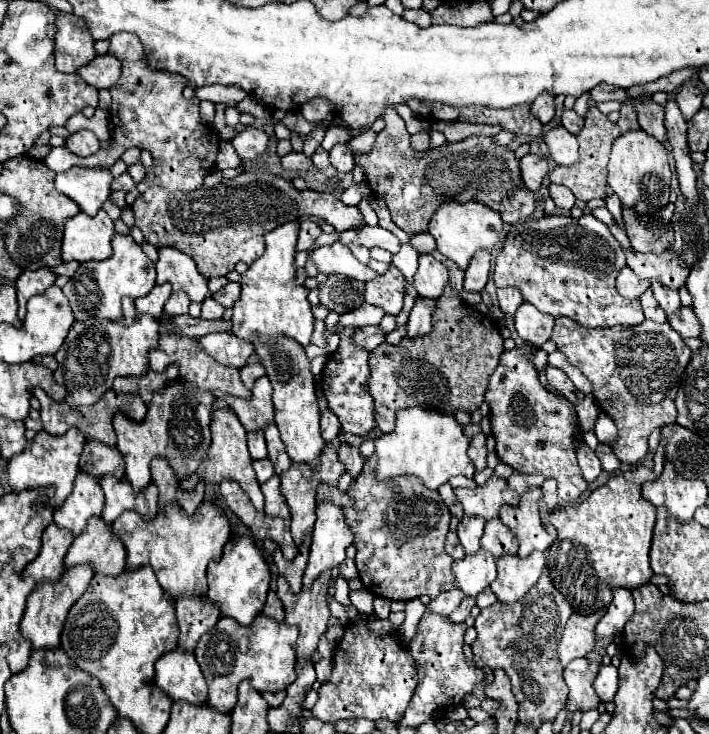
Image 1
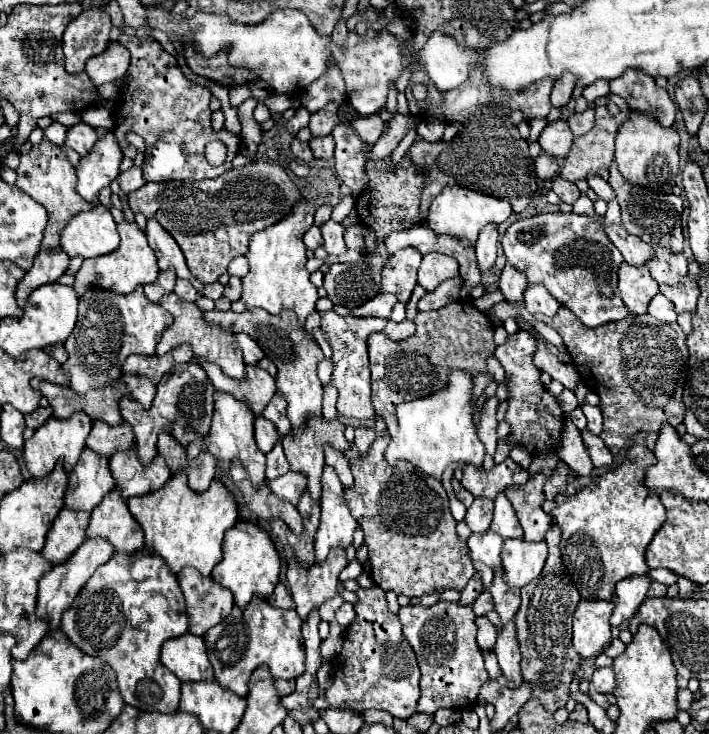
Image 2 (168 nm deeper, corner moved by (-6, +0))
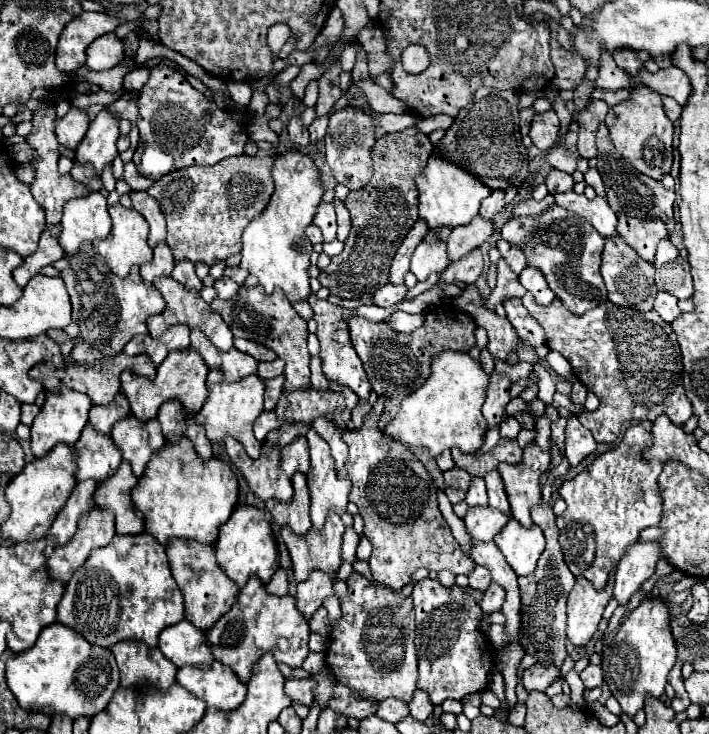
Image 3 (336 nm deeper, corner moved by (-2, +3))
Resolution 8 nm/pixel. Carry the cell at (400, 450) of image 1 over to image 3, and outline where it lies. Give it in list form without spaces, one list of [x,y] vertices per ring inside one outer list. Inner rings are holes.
[[[442,352],[432,358],[430,378],[422,388],[404,398],[398,414],[388,422],[384,436],[394,438],[406,446],[428,450],[430,458],[440,456],[444,450],[458,448],[464,454],[476,452],[484,444],[486,422],[480,412],[486,398],[488,376],[480,362],[472,360],[470,354]]]

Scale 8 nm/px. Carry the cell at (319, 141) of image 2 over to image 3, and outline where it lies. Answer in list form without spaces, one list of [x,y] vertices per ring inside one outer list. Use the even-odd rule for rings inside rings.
[[[324,116],[324,118],[316,118],[316,120],[312,122],[312,126],[308,128],[308,130],[310,130],[310,140],[312,140],[312,142],[324,140],[324,136],[326,136],[326,128],[328,128],[328,116]]]

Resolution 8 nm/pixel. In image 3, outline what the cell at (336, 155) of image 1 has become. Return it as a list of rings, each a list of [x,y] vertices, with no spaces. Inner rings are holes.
[[[356,108],[336,110],[330,114],[330,126],[324,142],[326,142],[326,162],[332,168],[332,174],[338,180],[338,184],[348,186],[350,190],[360,190],[362,186],[366,186],[368,180],[372,178],[370,150],[376,142],[372,118]]]

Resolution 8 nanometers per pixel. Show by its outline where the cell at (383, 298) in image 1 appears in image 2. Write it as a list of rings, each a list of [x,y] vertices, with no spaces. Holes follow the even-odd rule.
[[[406,247],[394,253],[382,269],[382,291],[396,295],[402,303],[408,303],[416,285],[420,259],[422,255],[416,251],[416,247]]]

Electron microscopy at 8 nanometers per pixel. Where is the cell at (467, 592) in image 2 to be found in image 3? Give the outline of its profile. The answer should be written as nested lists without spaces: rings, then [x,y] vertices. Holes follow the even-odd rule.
[[[476,566],[476,568],[470,572],[468,580],[470,580],[470,588],[480,590],[480,592],[488,590],[488,586],[490,586],[490,582],[492,582],[490,572],[488,572],[488,570],[484,570],[484,566]]]

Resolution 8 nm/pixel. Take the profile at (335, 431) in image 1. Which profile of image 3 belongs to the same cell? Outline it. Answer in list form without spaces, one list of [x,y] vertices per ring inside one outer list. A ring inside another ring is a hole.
[[[312,356],[310,370],[312,370],[312,378],[310,378],[310,382],[312,382],[312,388],[326,392],[326,390],[330,388],[330,382],[328,382],[328,380],[324,378],[324,374],[322,374],[322,368],[320,368],[320,358],[318,358],[318,356]]]

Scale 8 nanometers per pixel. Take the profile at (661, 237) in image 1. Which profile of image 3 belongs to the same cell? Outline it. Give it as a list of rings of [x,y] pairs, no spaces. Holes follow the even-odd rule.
[[[600,124],[598,128],[598,138],[596,138],[596,144],[598,144],[598,172],[604,180],[604,186],[606,186],[606,198],[608,198],[608,204],[610,208],[616,212],[616,214],[628,214],[628,216],[636,216],[636,218],[660,218],[668,232],[672,234],[674,232],[674,190],[666,190],[662,186],[662,182],[658,180],[652,180],[644,174],[640,174],[634,166],[630,166],[614,148],[612,140],[610,140],[610,134],[608,134],[608,128],[606,124]]]

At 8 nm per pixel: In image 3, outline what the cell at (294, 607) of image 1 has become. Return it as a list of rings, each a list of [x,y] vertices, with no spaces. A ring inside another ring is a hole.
[[[330,514],[320,532],[312,528],[308,534],[298,536],[288,526],[282,528],[282,540],[292,558],[292,578],[296,584],[304,582],[304,578],[314,570],[322,570],[334,578],[342,564],[340,548],[344,530],[346,526],[338,514]]]

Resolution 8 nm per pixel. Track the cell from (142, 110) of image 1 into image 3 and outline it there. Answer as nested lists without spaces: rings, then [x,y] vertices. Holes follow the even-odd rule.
[[[160,62],[138,94],[140,118],[136,122],[142,138],[142,176],[158,180],[172,170],[188,166],[214,166],[228,156],[242,156],[248,132],[230,112],[218,108],[178,72]]]

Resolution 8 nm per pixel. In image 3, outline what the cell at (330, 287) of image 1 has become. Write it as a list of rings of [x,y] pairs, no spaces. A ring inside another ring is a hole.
[[[410,126],[402,132],[384,134],[372,148],[374,174],[368,186],[350,192],[346,208],[352,216],[352,230],[342,254],[334,256],[328,268],[318,276],[320,284],[338,298],[364,298],[372,296],[380,286],[388,284],[390,262],[402,244],[402,238],[410,232],[418,220],[418,190],[416,176],[422,174],[434,146],[426,134]]]

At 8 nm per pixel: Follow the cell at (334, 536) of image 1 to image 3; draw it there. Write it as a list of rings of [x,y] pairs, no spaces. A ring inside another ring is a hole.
[[[308,430],[306,434],[310,444],[310,470],[306,474],[310,488],[310,518],[316,530],[322,530],[330,512],[338,516],[346,512],[350,480],[340,480],[336,476],[334,458],[330,454],[328,444],[316,434],[316,430]]]

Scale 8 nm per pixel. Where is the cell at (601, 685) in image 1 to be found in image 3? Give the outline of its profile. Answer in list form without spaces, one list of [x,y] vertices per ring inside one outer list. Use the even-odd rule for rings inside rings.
[[[588,664],[582,672],[580,672],[580,678],[584,682],[586,688],[596,688],[596,686],[602,686],[602,670],[600,666],[594,666],[594,664]]]

